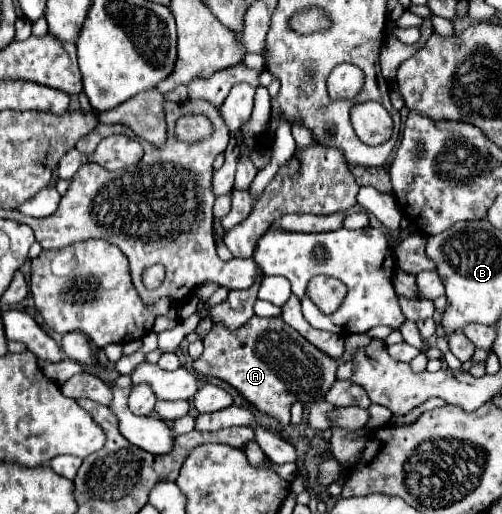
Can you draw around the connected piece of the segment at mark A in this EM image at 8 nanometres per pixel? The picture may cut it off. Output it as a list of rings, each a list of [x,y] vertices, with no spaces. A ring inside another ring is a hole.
[[[253,316],[237,332],[225,332],[225,328],[217,326],[211,328],[203,340],[205,352],[197,362],[193,362],[193,370],[201,376],[213,376],[231,384],[259,412],[275,418],[281,426],[287,426],[291,406],[295,402],[305,406],[319,402],[335,382],[337,368],[370,342],[364,333],[350,334],[345,340],[343,356],[331,358],[307,342],[281,318]]]

